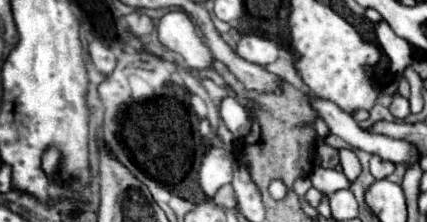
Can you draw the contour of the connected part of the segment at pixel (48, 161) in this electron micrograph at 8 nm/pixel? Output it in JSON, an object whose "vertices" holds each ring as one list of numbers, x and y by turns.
{"vertices":[[52,147,52,149,48,149,48,151,44,153,44,157,42,157,42,169,46,171,46,175,48,175,48,177,52,177,52,175,56,173,58,159,60,159,60,153,58,153,54,147]]}

